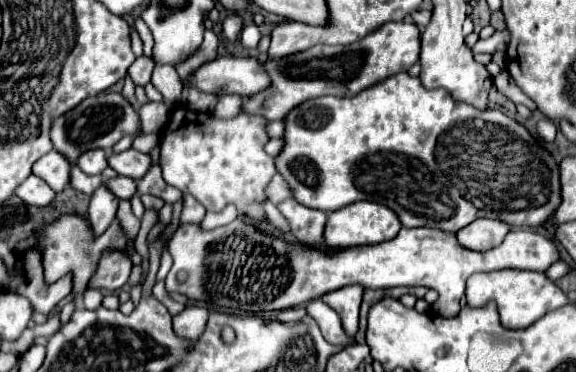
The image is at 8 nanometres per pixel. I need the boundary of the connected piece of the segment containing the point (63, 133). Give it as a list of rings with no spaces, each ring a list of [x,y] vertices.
[[[102,92],[98,96],[82,100],[74,110],[54,118],[50,128],[50,140],[54,144],[54,150],[60,150],[62,156],[66,156],[72,166],[76,166],[76,158],[80,158],[86,150],[112,148],[122,136],[136,134],[136,130],[138,130],[138,114],[128,104],[128,100],[122,94]]]

